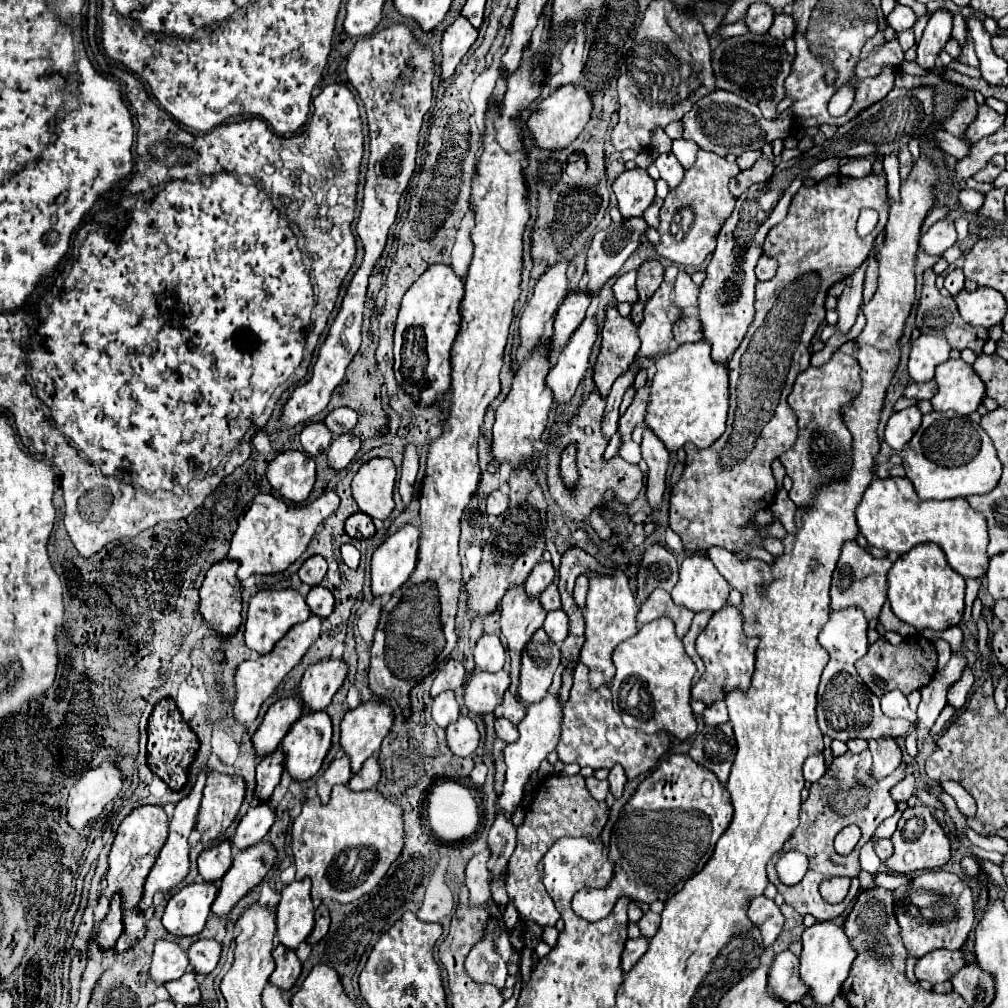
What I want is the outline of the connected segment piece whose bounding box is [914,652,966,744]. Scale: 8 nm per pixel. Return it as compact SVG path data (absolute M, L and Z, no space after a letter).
M952 652L952 658L946 664L946 668L942 672L936 672L932 682L922 688L922 702L920 702L918 712L916 712L918 724L914 728L918 744L922 744L930 736L930 728L934 726L942 708L946 706L946 692L960 678L964 666L966 666L964 654Z

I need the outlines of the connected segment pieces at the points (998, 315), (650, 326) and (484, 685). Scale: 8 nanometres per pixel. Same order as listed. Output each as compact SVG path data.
M978 286L974 292L962 290L954 300L962 318L972 326L990 328L994 324L1002 324L1004 320L1006 302L998 290Z
M668 266L664 272L664 282L644 306L644 320L640 324L642 348L635 358L662 356L668 350L668 344L672 340L672 324L682 316L682 310L670 298L676 274L678 268Z
M476 670L464 688L464 704L468 706L468 710L478 714L492 712L502 702L508 686L510 676L504 670L494 674Z

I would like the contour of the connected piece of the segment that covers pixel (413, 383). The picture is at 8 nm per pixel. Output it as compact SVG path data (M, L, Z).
M446 264L430 266L404 294L394 330L394 374L398 386L420 406L432 406L450 390L452 342L460 330L464 282Z

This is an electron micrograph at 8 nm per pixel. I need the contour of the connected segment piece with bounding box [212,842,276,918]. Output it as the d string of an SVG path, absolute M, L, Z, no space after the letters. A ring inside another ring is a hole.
M266 842L250 846L244 852L234 850L232 866L218 882L218 894L212 904L212 914L224 918L232 910L232 906L264 878L264 874L272 868L274 858L276 858L276 850Z

